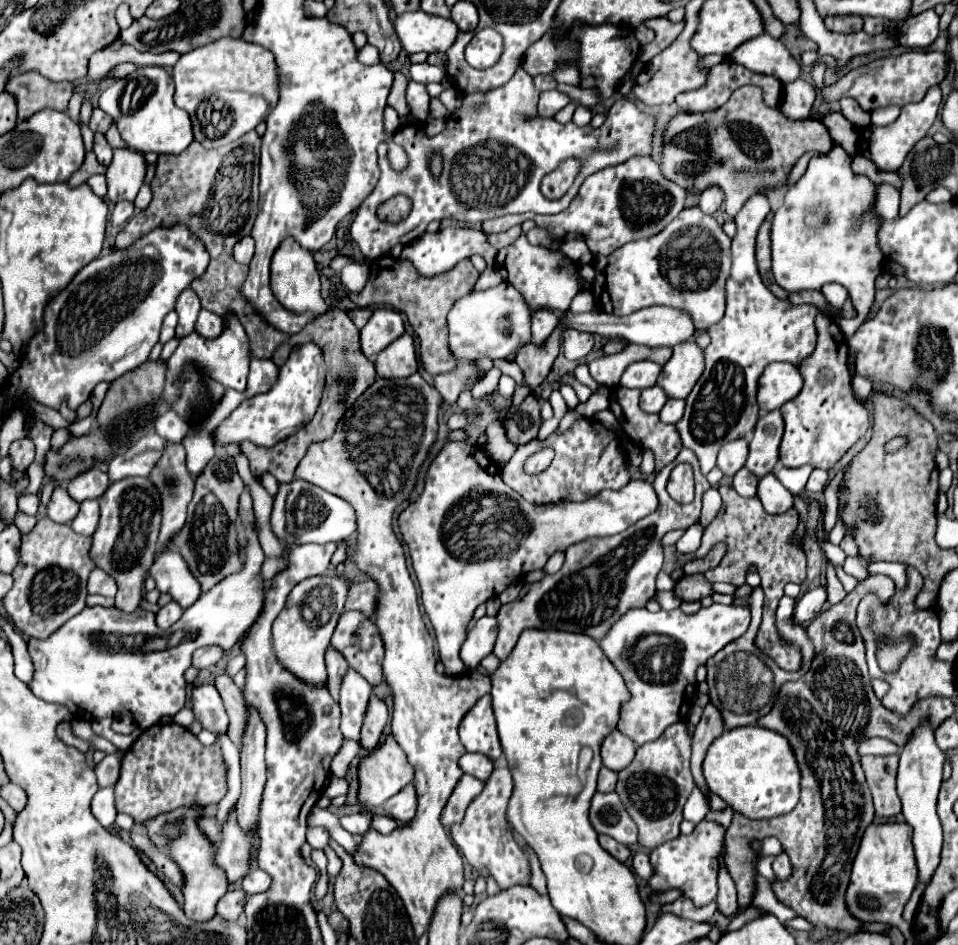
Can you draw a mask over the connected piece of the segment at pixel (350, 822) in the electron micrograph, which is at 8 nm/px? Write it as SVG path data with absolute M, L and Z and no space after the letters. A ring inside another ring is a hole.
M360 811L360 813L352 813L340 819L342 827L350 833L364 833L372 827L372 819L374 819L374 811Z

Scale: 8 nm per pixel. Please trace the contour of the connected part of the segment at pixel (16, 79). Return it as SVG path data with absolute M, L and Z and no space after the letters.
M30 71L10 77L4 91L16 99L18 119L28 119L42 109L66 111L72 97L72 83L52 83L40 73Z

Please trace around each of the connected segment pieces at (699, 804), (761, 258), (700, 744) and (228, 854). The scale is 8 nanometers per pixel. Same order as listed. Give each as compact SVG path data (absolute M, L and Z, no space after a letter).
M694 787L683 807L683 818L692 823L700 823L708 811L710 811L710 803L706 795L698 787Z
M764 221L764 225L758 231L756 239L756 263L760 277L764 279L764 285L778 297L778 299L788 299L788 291L778 287L774 283L774 275L770 271L770 221Z
M708 703L704 707L702 719L696 725L694 739L692 739L692 775L694 775L696 785L706 795L708 795L708 787L706 787L706 781L704 781L704 775L702 775L702 761L706 757L706 749L710 747L710 743L716 737L722 735L722 731L724 731L724 721L720 719L720 711L712 703Z
M232 813L230 819L228 819L228 823L224 825L222 843L224 843L224 847L220 847L220 851L216 855L216 863L220 867L224 867L228 881L236 883L250 869L250 863L248 863L250 841L246 839L244 831L238 827L236 813Z

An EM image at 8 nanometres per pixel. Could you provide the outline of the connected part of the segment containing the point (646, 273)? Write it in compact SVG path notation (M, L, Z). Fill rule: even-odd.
M686 207L662 233L650 239L638 239L616 249L608 257L596 257L594 285L602 293L602 305L614 315L630 315L650 305L668 305L684 309L692 315L694 327L698 333L704 333L712 323L718 323L724 317L726 295L724 285L730 275L730 237L724 233L722 225L712 217L700 211L700 207Z

